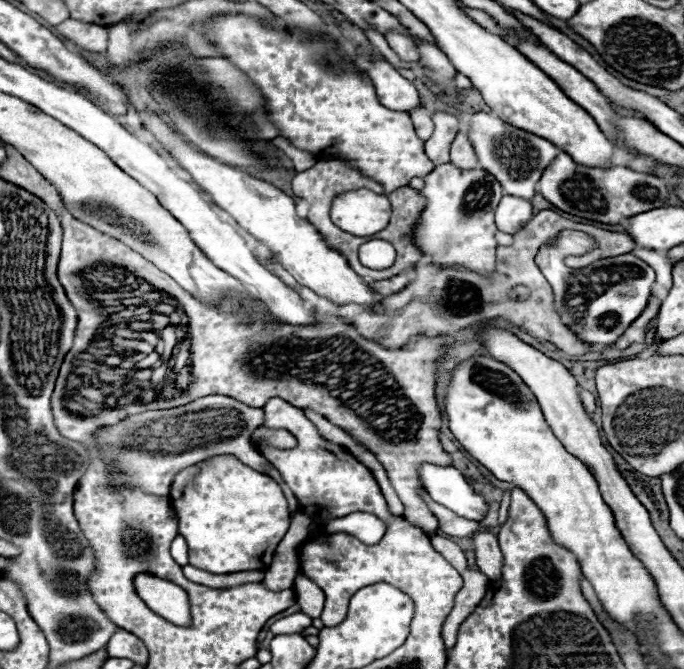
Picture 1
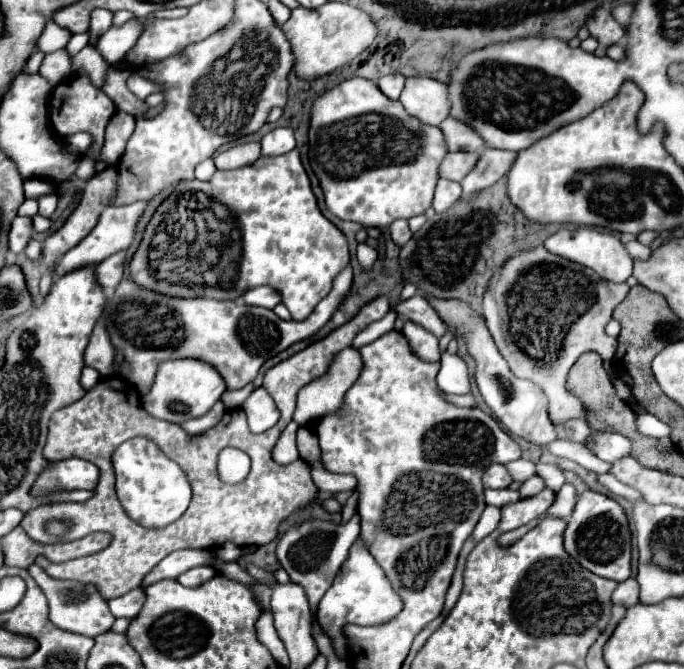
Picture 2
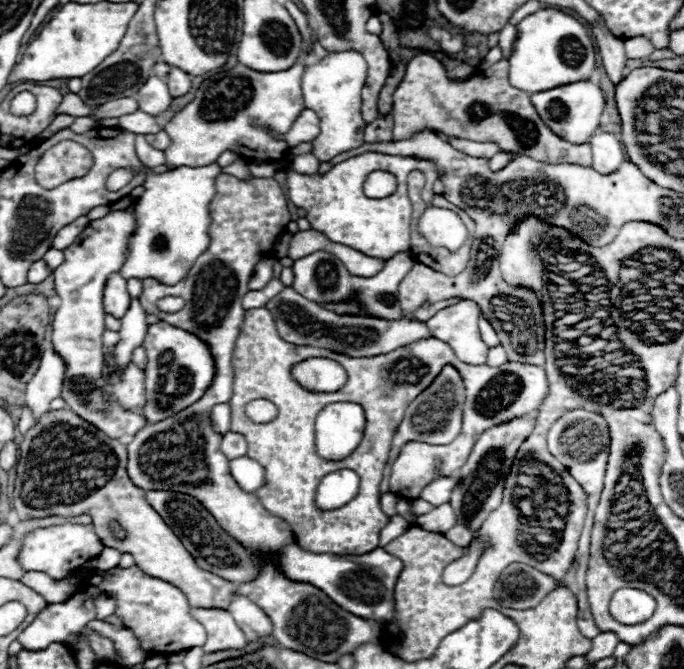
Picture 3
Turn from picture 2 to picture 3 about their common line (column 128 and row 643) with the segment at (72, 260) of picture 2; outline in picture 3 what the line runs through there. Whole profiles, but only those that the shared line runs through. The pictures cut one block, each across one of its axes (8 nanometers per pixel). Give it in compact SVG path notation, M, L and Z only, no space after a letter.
M190 608L192 616L200 620L200 624L206 628L208 638L202 646L204 652L216 652L226 648L244 648L246 636L234 622L232 614L228 610L220 608Z

